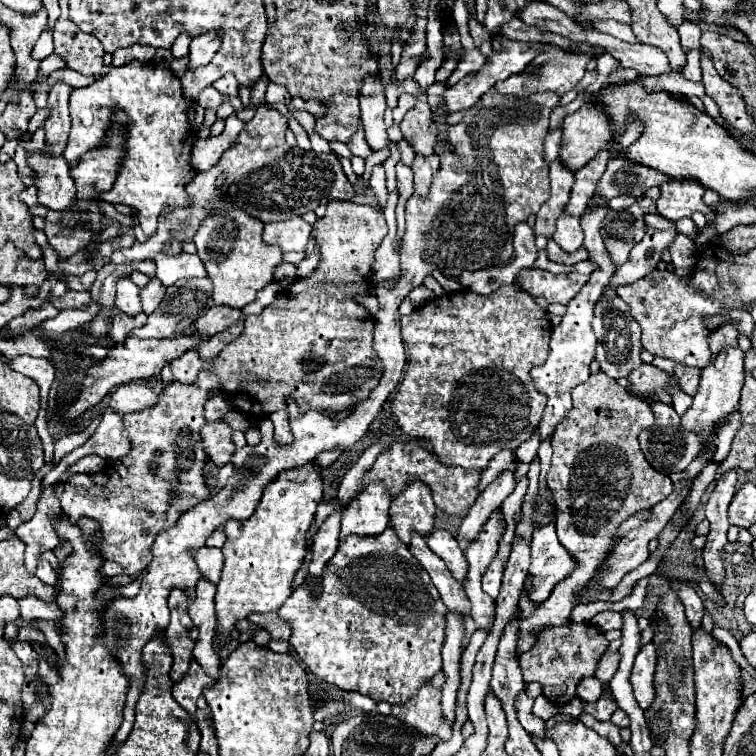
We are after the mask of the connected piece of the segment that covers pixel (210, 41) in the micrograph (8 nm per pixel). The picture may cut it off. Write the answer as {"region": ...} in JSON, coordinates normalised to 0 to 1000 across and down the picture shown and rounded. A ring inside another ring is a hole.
{"region":[[[286,41],[270,44],[270,46],[259,49],[251,57],[251,73],[249,73],[251,83],[249,83],[249,91],[262,91],[262,89],[275,86],[288,65],[291,65],[291,52],[288,52]]]}

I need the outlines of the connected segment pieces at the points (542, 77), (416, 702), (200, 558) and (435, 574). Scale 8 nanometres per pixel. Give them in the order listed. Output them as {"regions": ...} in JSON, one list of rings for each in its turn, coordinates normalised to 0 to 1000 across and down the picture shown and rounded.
{"regions":[[[[714,57],[717,70],[698,86],[698,91],[688,99],[677,99],[669,107],[661,107],[653,112],[659,123],[667,126],[685,126],[685,128],[698,128],[704,123],[717,123],[717,120],[733,120],[735,126],[746,126],[762,115],[762,110],[772,102],[775,83],[799,73],[799,65],[788,65],[788,60],[762,60],[757,57],[754,65],[728,60],[728,57]]],[[[561,903],[545,927],[519,935],[519,946],[563,975],[579,972],[585,980],[590,980],[598,972],[595,959],[585,951],[582,911],[571,909],[569,903]]],[[[265,724],[262,729],[254,729],[254,737],[262,745],[265,758],[275,761],[280,769],[291,769],[291,758],[294,758],[294,729],[286,724]]],[[[545,705],[545,716],[542,716],[540,726],[558,745],[558,750],[566,755],[566,761],[571,763],[571,771],[579,776],[587,800],[595,808],[606,808],[606,811],[616,813],[616,819],[614,819],[616,821],[614,853],[619,853],[619,845],[630,835],[630,827],[627,827],[627,821],[622,816],[622,795],[619,795],[619,790],[614,784],[611,771],[603,769],[598,763],[598,758],[593,758],[587,742],[563,721],[563,716],[561,716],[561,710],[556,710],[556,705]]]]}

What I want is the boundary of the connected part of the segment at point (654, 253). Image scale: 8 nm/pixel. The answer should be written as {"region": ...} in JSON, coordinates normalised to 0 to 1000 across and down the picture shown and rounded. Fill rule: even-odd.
{"region":[[[854,284],[854,311],[844,324],[833,332],[831,348],[820,351],[810,366],[810,372],[802,377],[802,388],[812,390],[812,382],[823,374],[836,374],[868,356],[868,348],[873,345],[876,329],[886,324],[886,319],[894,311],[894,298],[889,292],[881,292],[873,284]]]}

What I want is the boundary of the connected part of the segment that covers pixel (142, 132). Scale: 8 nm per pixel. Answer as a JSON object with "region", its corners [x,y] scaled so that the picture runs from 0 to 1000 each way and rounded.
{"region":[[[180,78],[161,89],[148,89],[135,104],[116,115],[103,115],[93,126],[95,171],[85,197],[85,210],[90,213],[93,224],[106,213],[111,200],[138,192],[148,165],[148,152],[153,147],[167,149],[167,194],[151,247],[130,261],[143,269],[164,269],[175,274],[177,282],[188,287],[190,311],[201,311],[206,306],[209,284],[214,282],[217,271],[246,274],[254,269],[243,255],[243,245],[254,237],[251,197],[259,184],[254,181],[254,187],[249,187],[254,179],[246,155],[249,139],[251,136],[243,131],[238,118],[238,104],[225,94],[225,89],[214,83],[204,83],[201,89],[198,83],[185,83]]]}

